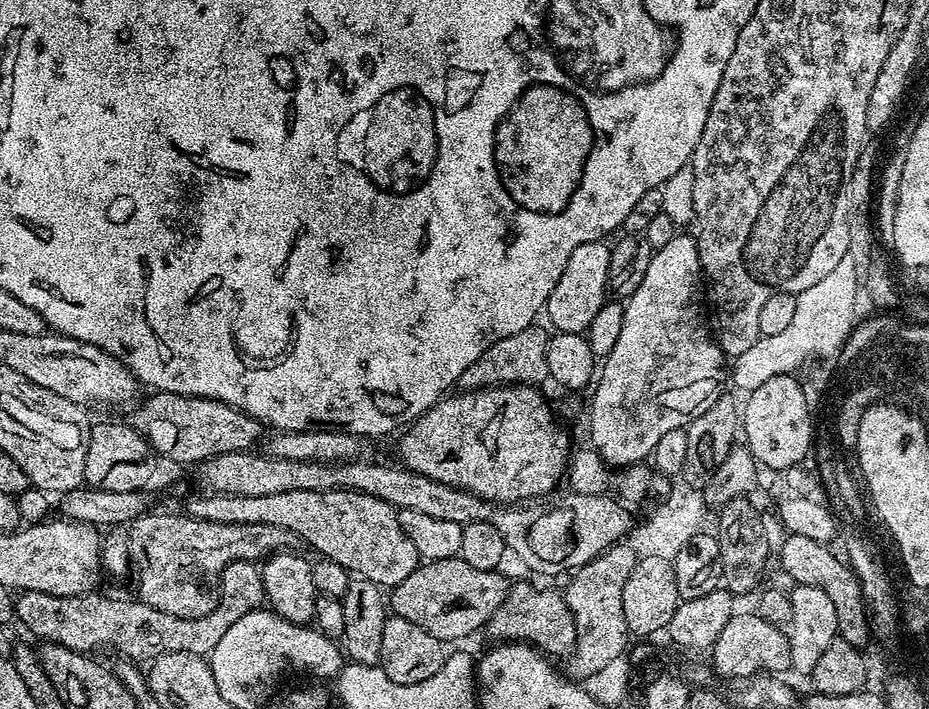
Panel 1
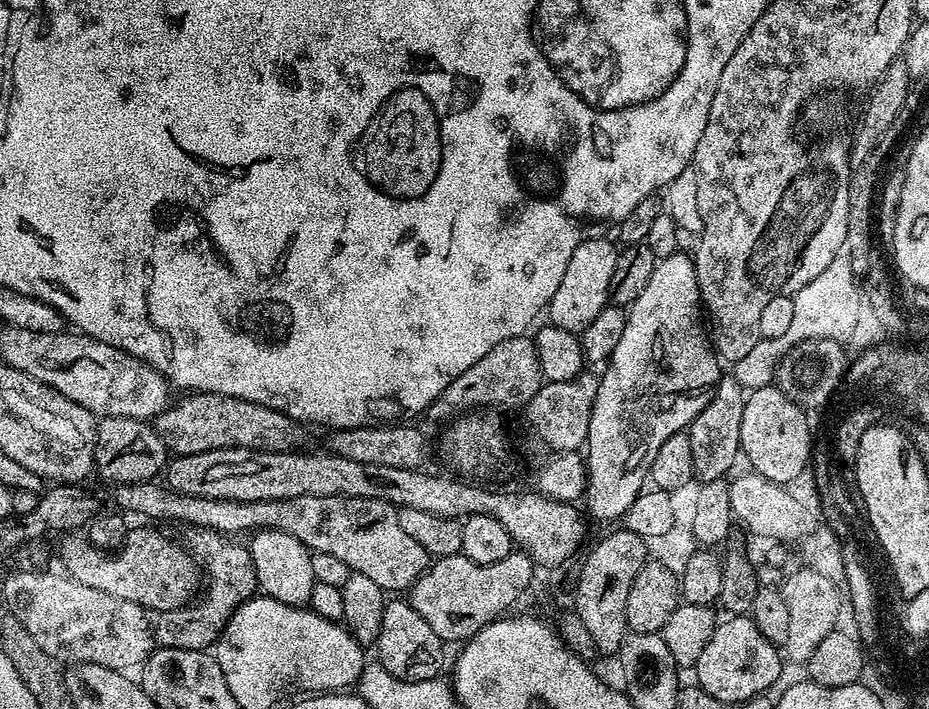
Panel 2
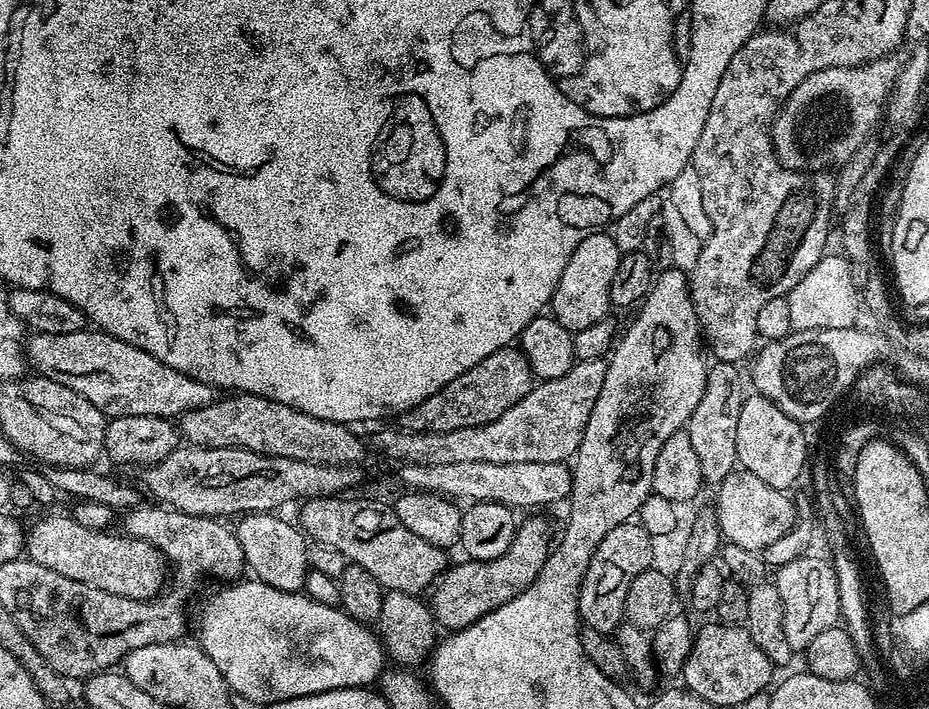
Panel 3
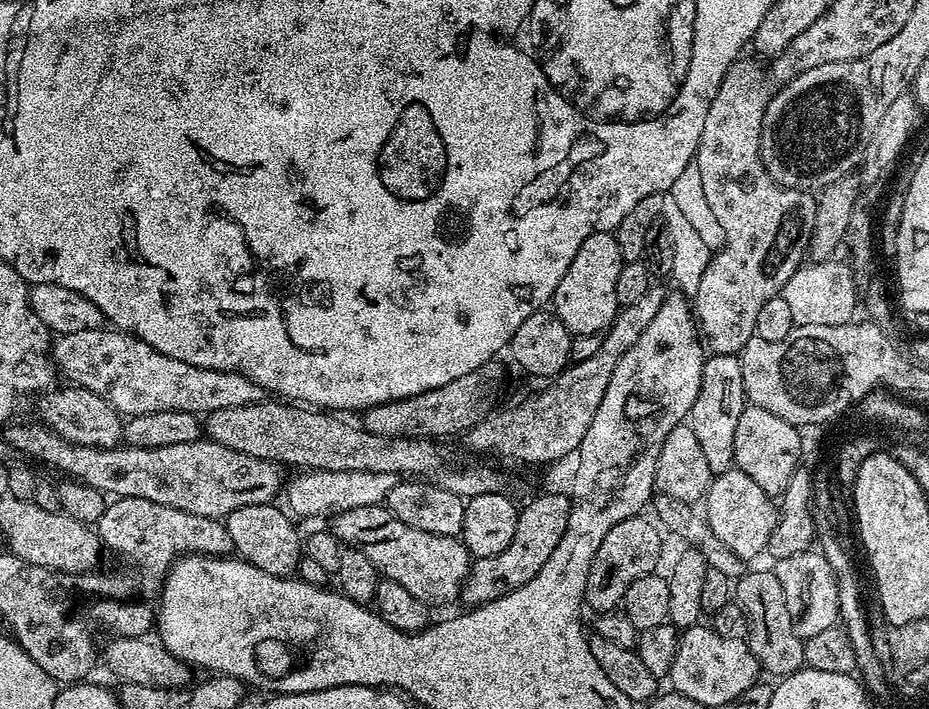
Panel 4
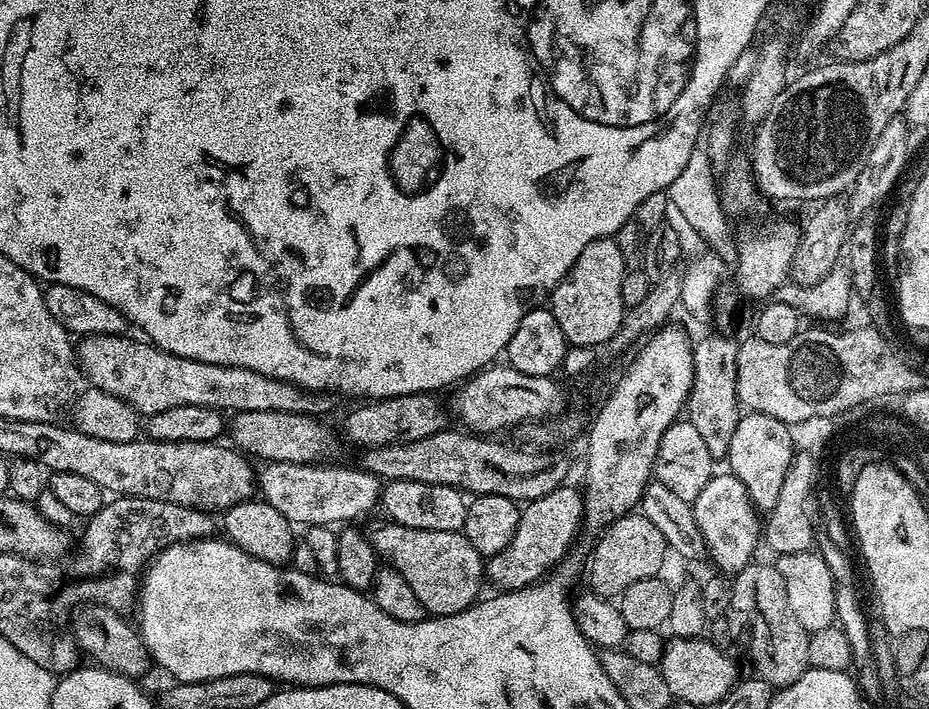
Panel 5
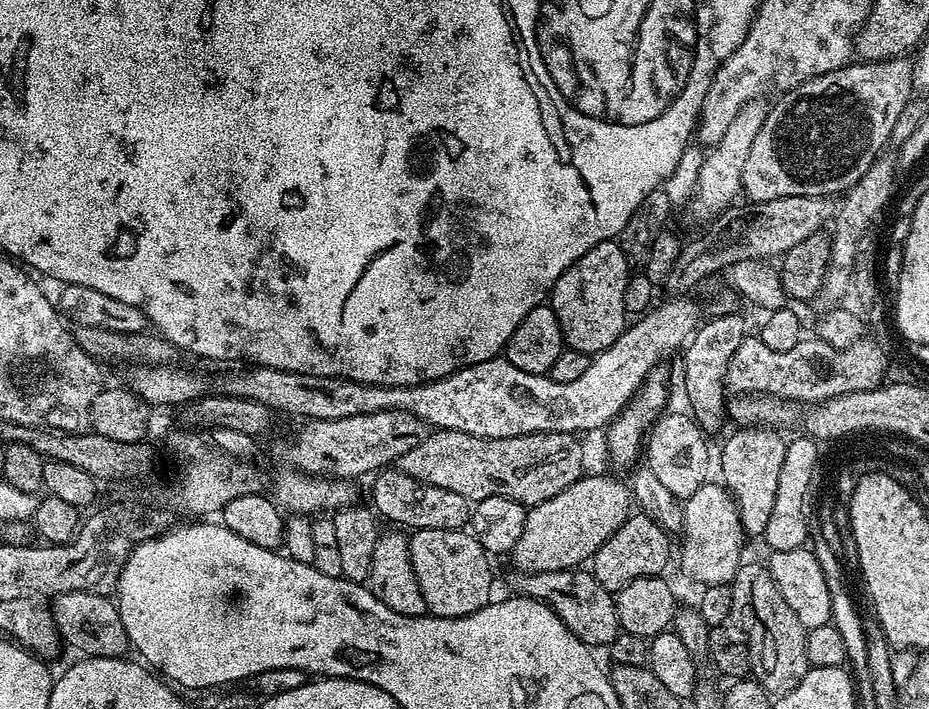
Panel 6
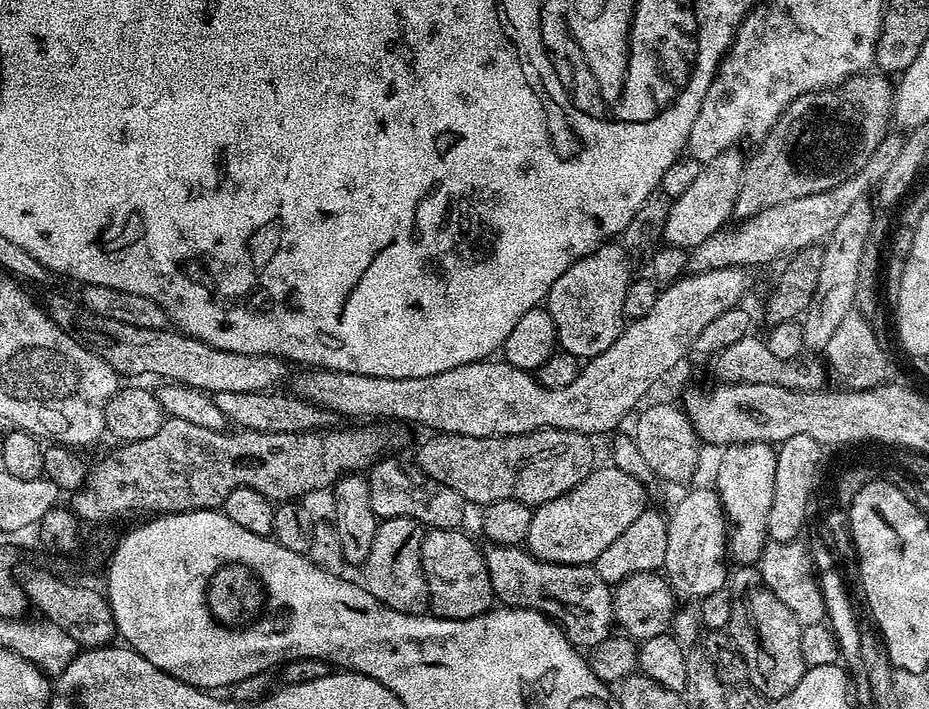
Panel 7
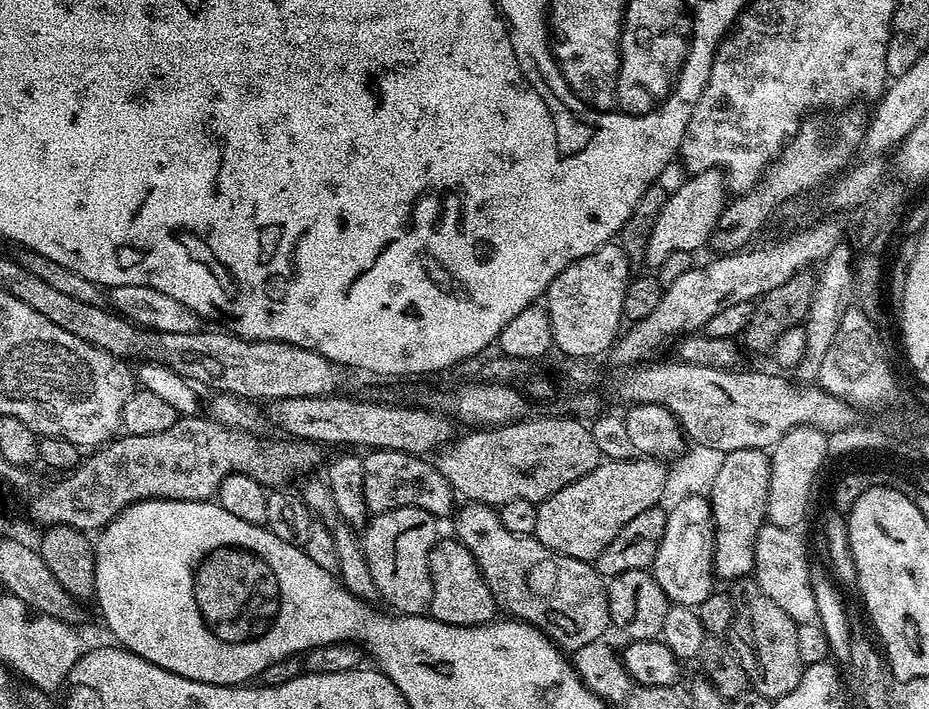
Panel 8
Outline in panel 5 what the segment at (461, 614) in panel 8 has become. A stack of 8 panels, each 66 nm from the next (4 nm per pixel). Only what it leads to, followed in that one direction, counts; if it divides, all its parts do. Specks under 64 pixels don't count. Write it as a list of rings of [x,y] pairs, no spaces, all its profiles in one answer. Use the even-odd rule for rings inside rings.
[[[383,522],[373,532],[369,531],[367,537],[381,561],[387,562],[391,568],[410,585],[414,590],[418,602],[422,602],[425,613],[429,617],[453,616],[481,599],[480,587],[486,584],[486,560],[474,546],[465,538],[463,531],[450,530],[418,530],[410,526]]]

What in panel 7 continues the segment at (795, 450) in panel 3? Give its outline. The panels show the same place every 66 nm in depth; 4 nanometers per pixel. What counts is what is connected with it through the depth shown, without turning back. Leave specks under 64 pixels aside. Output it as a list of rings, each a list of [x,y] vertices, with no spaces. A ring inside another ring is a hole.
[[[762,442],[729,444],[716,464],[714,491],[720,497],[728,522],[728,555],[736,566],[759,565],[764,545],[768,543],[770,506],[774,503],[774,466],[776,448]]]

